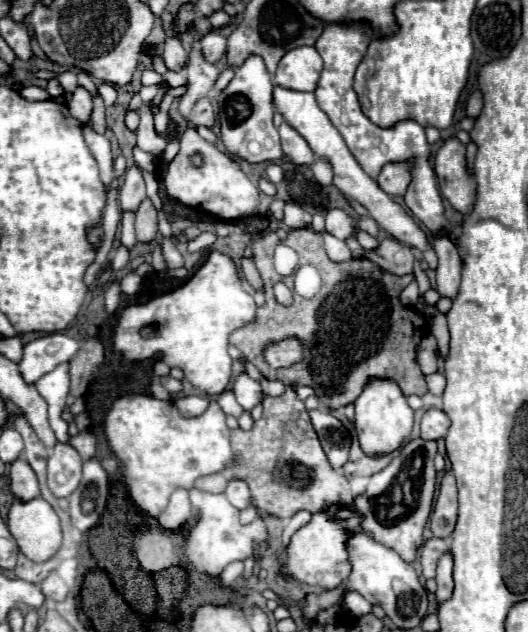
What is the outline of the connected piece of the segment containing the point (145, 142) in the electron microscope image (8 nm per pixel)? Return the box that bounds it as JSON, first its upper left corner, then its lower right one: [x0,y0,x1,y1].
[136,101,166,157]

